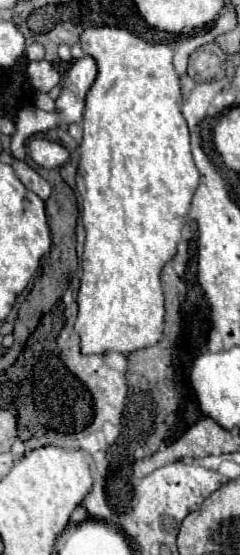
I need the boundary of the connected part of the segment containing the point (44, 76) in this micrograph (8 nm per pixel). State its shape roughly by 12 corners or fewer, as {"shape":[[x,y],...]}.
{"shape":[[48,61],[28,65],[36,91],[48,93],[60,83],[60,73]]}

